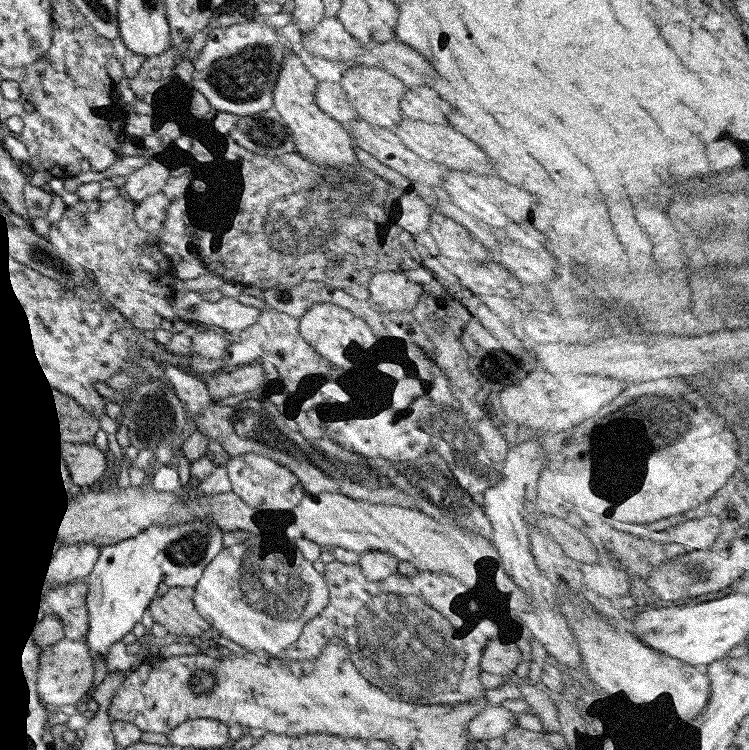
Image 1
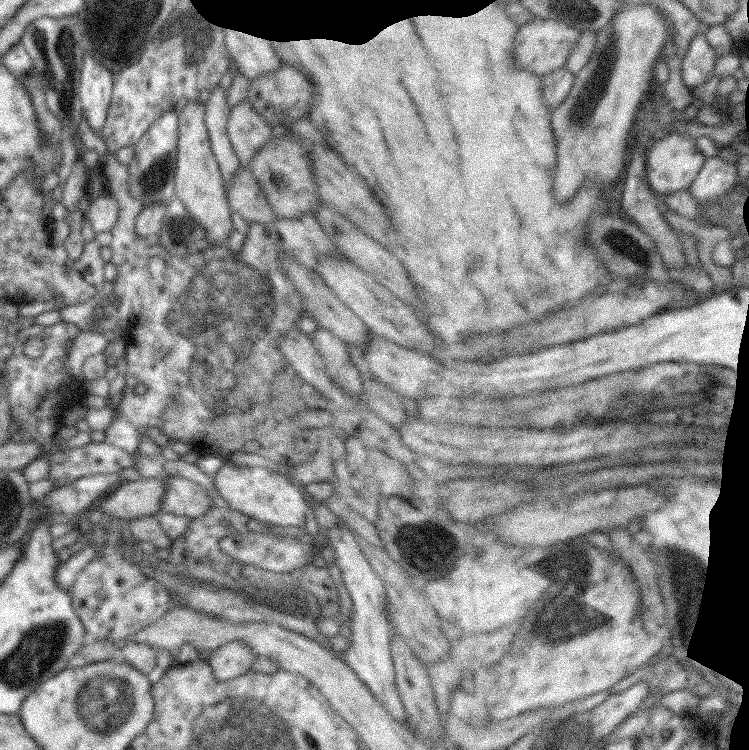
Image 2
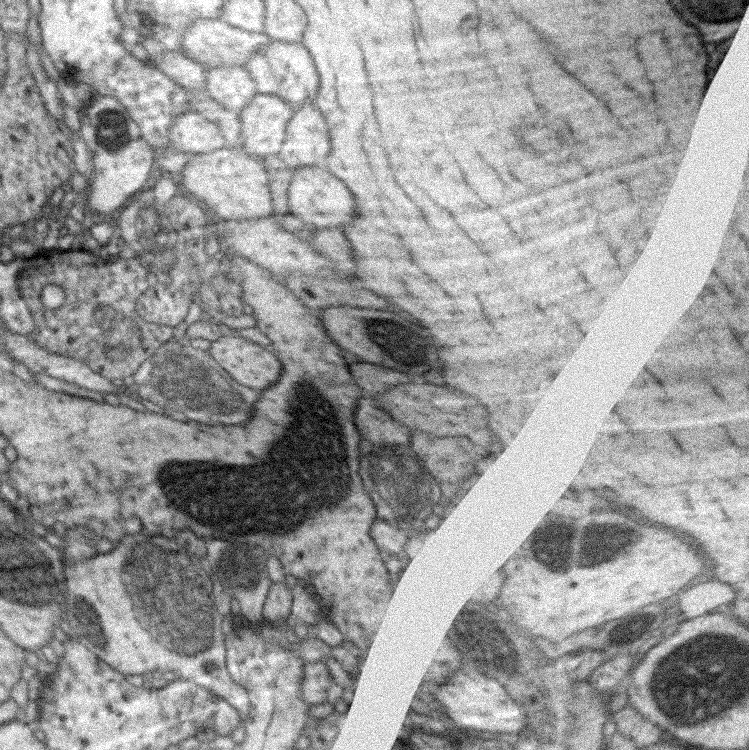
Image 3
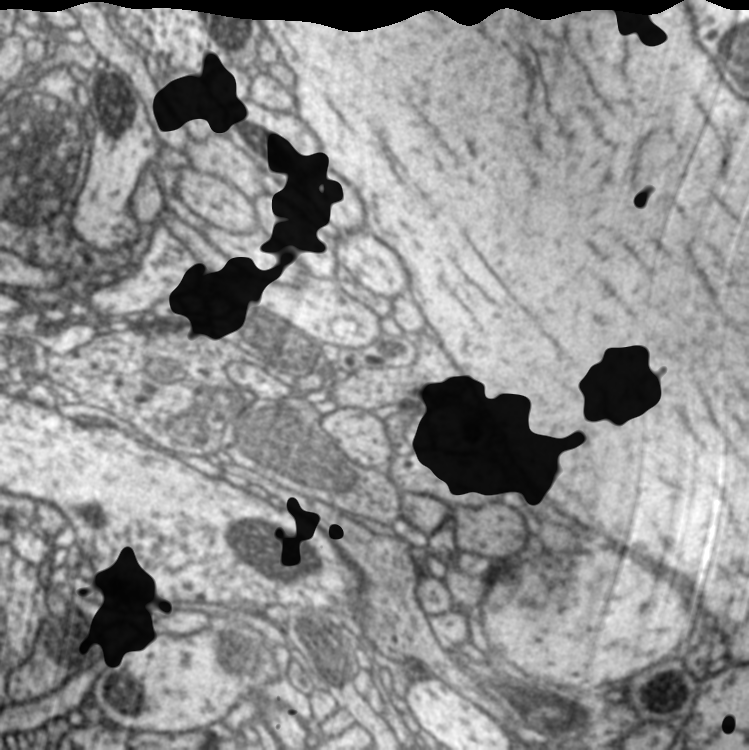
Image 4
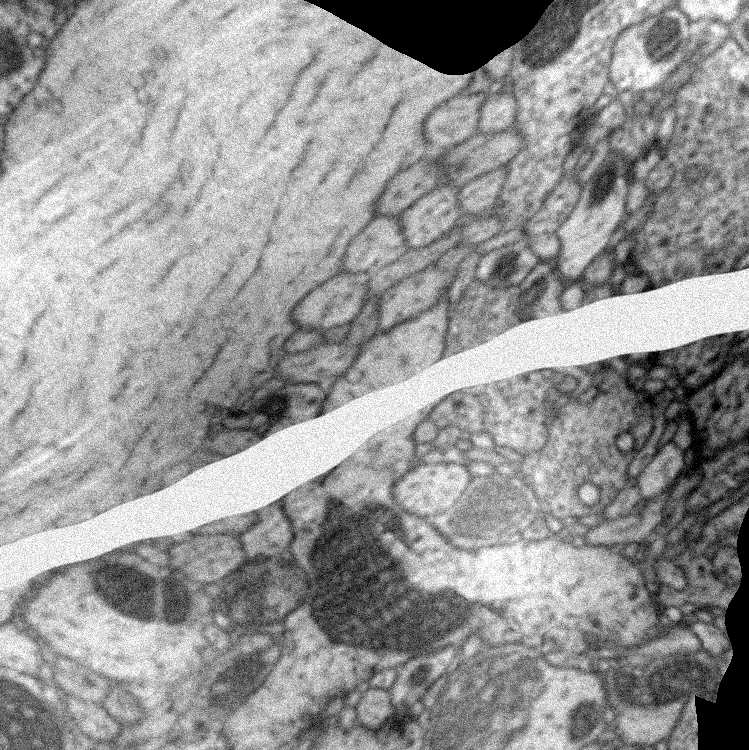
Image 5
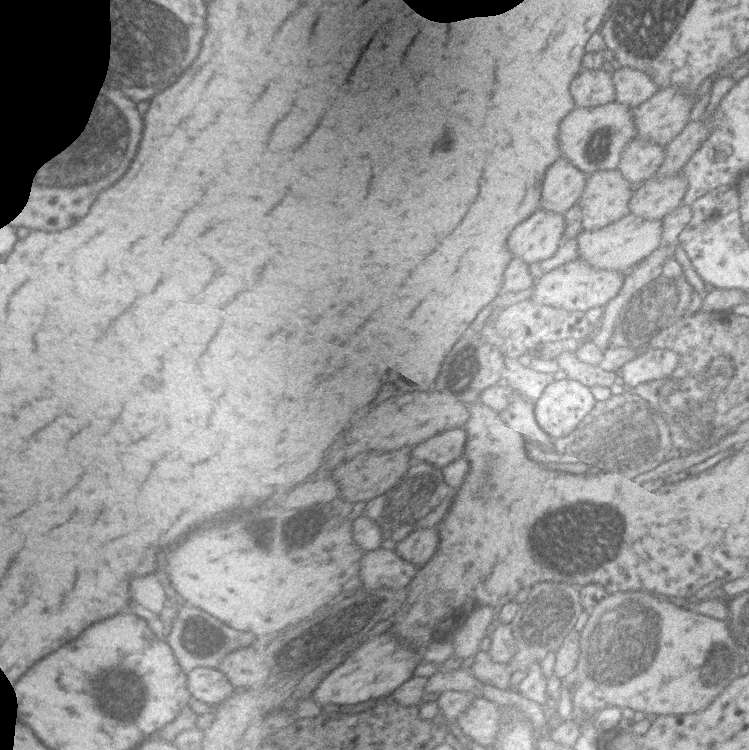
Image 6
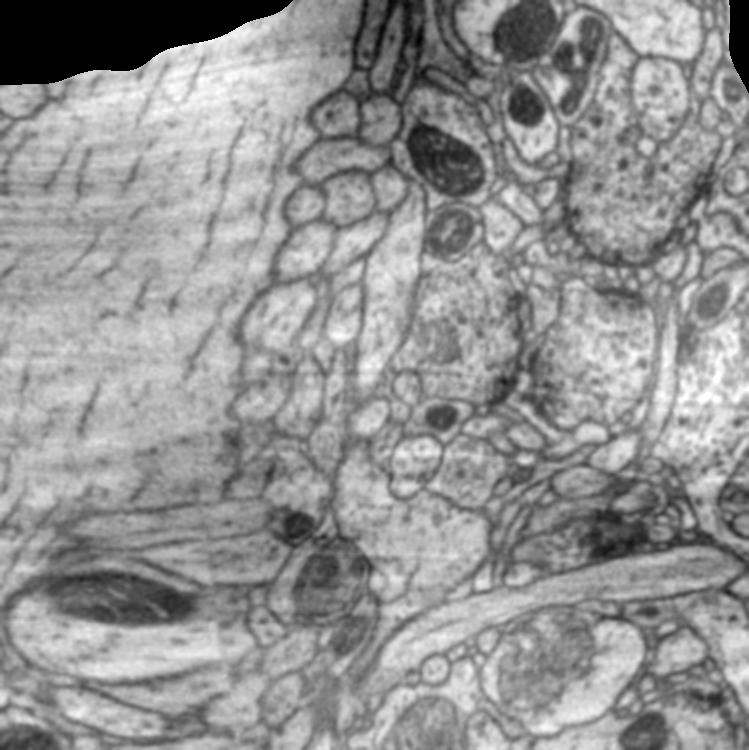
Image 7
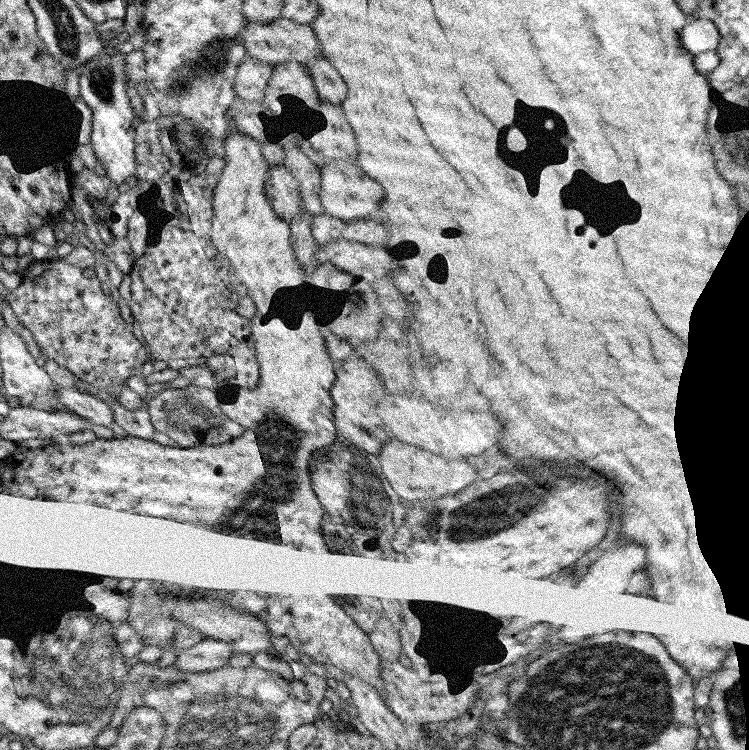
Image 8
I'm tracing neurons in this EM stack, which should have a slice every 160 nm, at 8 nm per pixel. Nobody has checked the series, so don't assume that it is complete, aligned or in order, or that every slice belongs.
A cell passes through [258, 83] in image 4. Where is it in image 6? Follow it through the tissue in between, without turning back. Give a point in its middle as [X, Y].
[594, 87]

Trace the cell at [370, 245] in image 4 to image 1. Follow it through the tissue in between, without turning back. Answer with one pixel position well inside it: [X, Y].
[496, 203]

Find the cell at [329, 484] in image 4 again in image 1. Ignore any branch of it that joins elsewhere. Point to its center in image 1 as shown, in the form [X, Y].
[272, 346]

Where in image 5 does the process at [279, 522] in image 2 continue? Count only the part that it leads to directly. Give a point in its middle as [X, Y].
[431, 489]

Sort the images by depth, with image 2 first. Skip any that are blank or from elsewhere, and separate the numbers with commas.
2, 1, 7, 8, 5, 3, 6, 4

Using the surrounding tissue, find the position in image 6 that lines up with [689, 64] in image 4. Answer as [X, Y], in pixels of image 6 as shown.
[220, 59]

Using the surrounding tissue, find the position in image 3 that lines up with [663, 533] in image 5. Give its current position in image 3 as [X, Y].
[1, 381]

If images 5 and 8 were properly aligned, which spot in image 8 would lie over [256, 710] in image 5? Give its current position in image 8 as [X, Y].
[333, 628]

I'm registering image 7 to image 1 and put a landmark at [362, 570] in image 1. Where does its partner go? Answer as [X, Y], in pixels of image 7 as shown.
[447, 669]

